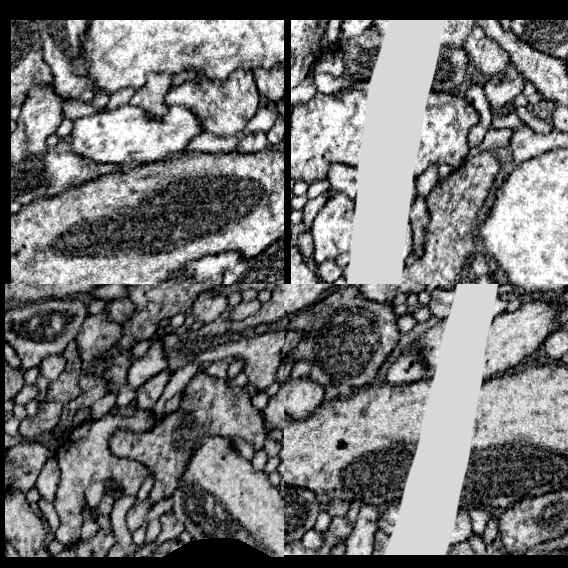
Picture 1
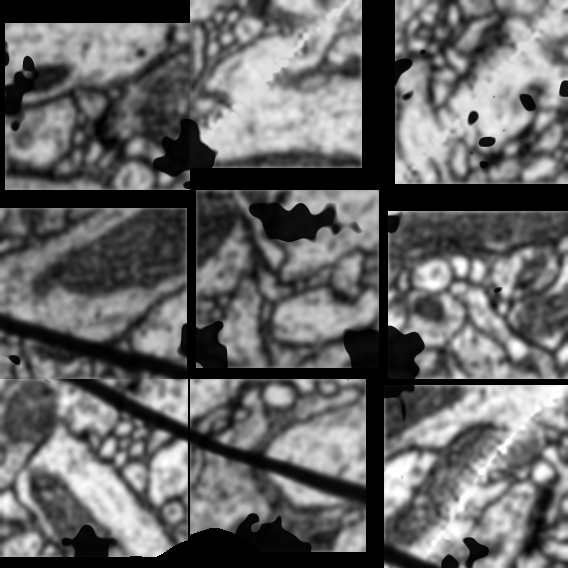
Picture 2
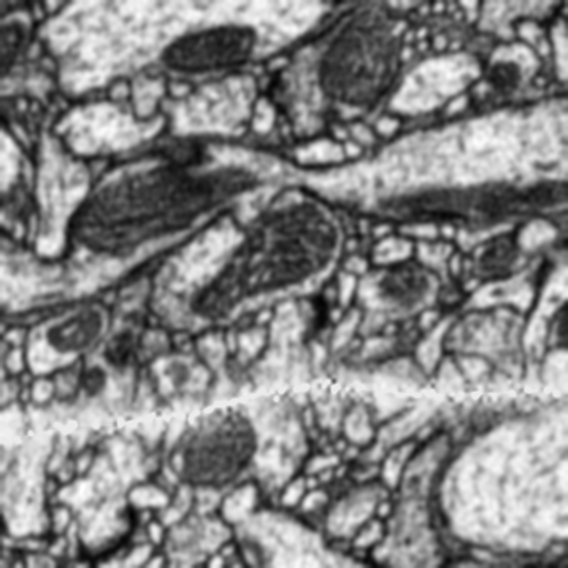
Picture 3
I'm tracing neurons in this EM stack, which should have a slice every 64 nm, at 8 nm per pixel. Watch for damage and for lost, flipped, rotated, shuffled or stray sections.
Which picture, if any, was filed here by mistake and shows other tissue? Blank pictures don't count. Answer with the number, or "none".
none

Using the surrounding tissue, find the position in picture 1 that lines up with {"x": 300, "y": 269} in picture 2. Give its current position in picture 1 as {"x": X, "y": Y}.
{"x": 97, "y": 90}

